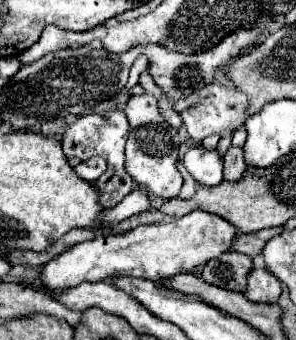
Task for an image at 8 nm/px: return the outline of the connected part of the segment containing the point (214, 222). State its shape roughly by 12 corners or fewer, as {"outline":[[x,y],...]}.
{"outline":[[204,210],[100,234],[48,262],[52,292],[84,280],[158,282],[230,250]]}

